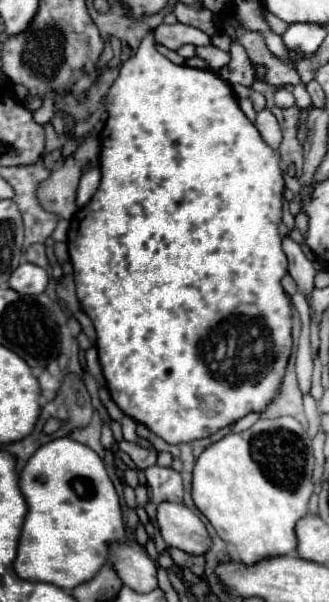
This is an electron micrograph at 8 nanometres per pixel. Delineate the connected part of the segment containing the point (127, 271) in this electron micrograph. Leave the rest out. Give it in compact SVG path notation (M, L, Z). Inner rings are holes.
M152 32L144 36L138 52L132 58L128 58L120 68L120 74L106 96L106 110L110 116L100 134L102 182L94 198L74 214L68 230L68 252L70 252L70 262L74 266L76 296L82 304L82 310L90 316L96 328L98 334L96 348L98 348L102 374L106 378L106 386L112 394L112 400L118 404L118 408L136 422L146 424L156 436L160 436L168 444L182 444L198 438L208 438L220 428L234 424L236 420L244 418L250 412L266 410L266 406L280 390L280 380L284 376L288 356L292 350L290 300L280 286L280 280L286 274L288 266L286 254L280 244L282 238L278 234L278 224L282 218L282 200L284 200L280 154L260 138L256 126L244 116L230 84L226 84L210 70L172 64L154 48ZM260 332L262 332L262 362L226 362L226 358L230 356L230 348L236 358L238 350L242 352L248 344L252 350L254 346L252 336L254 334L260 336Z

